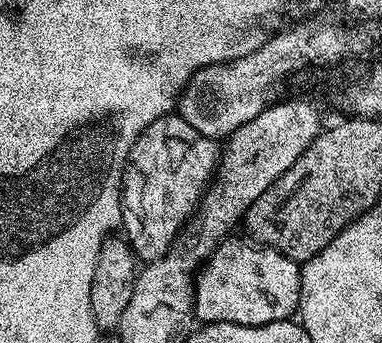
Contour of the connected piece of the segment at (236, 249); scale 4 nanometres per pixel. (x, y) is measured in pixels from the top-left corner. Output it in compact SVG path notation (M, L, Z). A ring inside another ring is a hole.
M225 237L212 250L195 276L195 318L204 325L233 323L247 327L292 319L300 306L301 264L273 247L261 247L244 237L232 238Z

